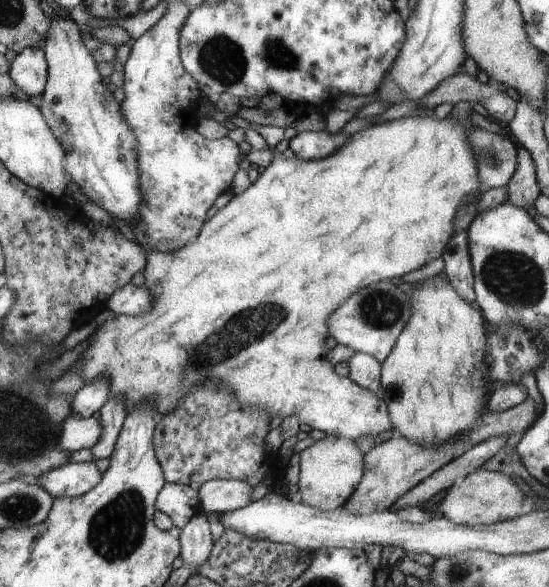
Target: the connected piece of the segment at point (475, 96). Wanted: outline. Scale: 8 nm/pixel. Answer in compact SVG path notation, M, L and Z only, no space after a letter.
M464 71L456 73L447 79L443 79L431 93L427 96L417 99L417 111L415 115L419 117L425 117L425 115L431 115L434 109L441 105L441 103L449 103L454 105L459 103L459 101L468 101L473 103L479 103L484 107L485 111L488 113L488 118L491 121L498 122L500 125L506 126L516 114L518 98L506 89L497 86L496 84L481 83L481 81L466 75Z

